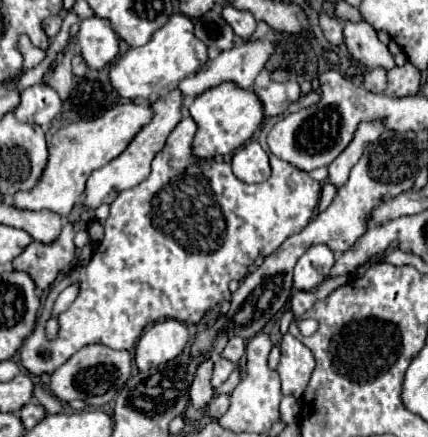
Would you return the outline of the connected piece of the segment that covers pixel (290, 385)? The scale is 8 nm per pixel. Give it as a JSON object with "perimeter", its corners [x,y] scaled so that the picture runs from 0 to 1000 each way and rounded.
{"perimeter":[[[675,760],[661,769],[652,796],[657,796],[657,828],[647,851],[657,860],[657,897],[703,911],[736,842],[731,810]]]}

